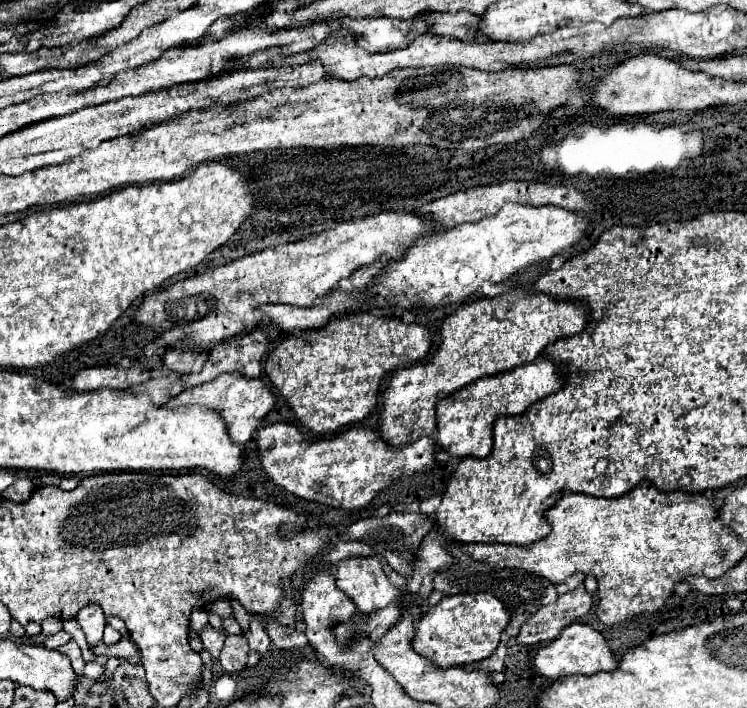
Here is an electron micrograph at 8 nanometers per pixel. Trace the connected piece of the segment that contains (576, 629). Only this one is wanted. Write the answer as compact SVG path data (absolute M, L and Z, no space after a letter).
M570 624L568 628L564 628L560 638L548 642L546 646L538 650L534 662L536 662L538 672L550 680L558 680L560 676L572 676L572 674L590 676L596 672L608 672L608 670L618 668L618 662L612 656L612 650L608 648L604 636L588 624Z

